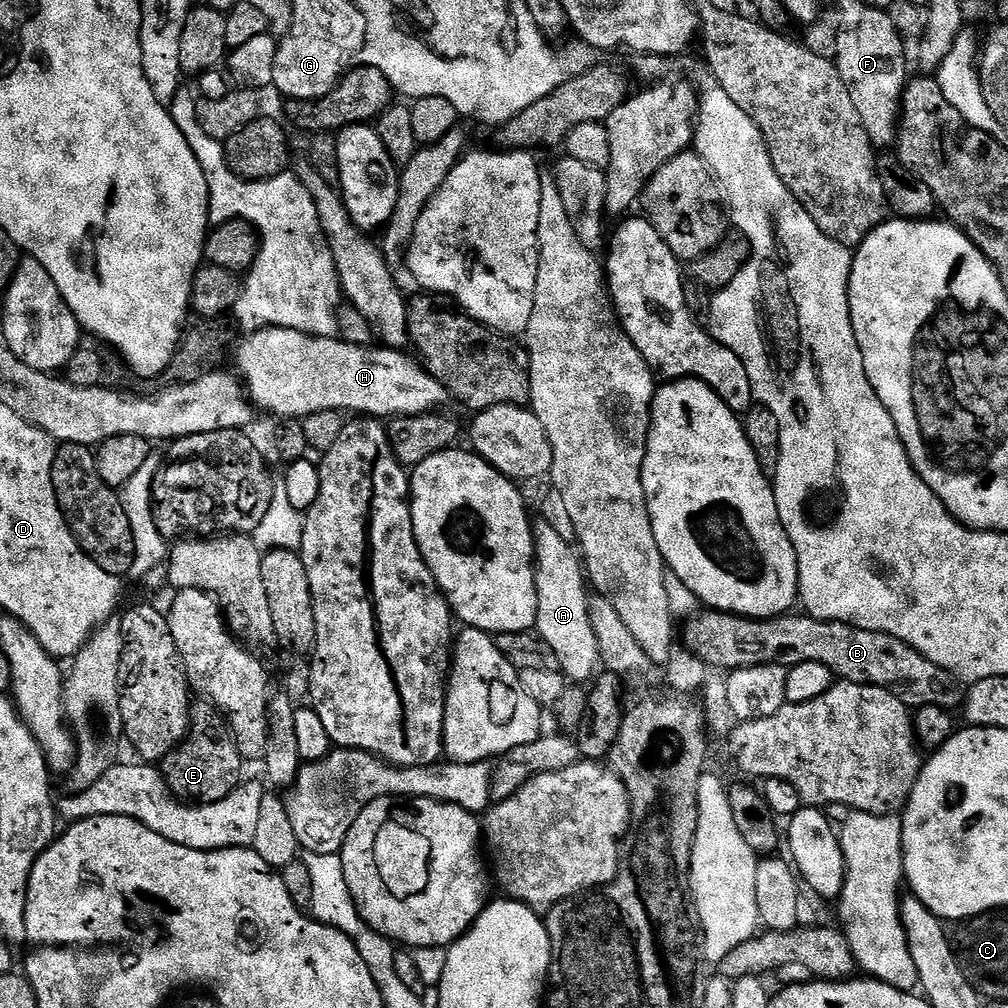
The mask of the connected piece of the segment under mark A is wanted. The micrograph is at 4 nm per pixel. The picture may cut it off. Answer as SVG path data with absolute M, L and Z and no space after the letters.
M542 518L533 523L532 537L538 590L538 618L534 631L544 639L546 646L550 646L550 650L554 650L554 654L558 654L560 671L569 681L591 681L601 663L598 638L594 638L594 626L590 626L590 585L581 553Z

